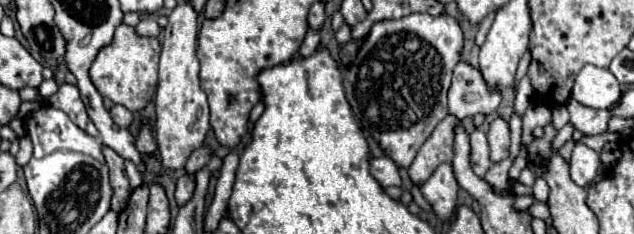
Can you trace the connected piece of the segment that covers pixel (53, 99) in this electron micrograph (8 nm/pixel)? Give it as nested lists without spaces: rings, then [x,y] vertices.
[[[63,83],[59,87],[59,91],[47,99],[47,103],[53,105],[53,107],[57,107],[57,109],[61,109],[61,111],[65,111],[69,115],[69,119],[77,127],[81,127],[85,133],[89,133],[93,137],[99,137],[99,131],[95,129],[93,121],[87,115],[87,109],[85,109],[85,103],[81,99],[81,93],[79,93],[77,85]]]

